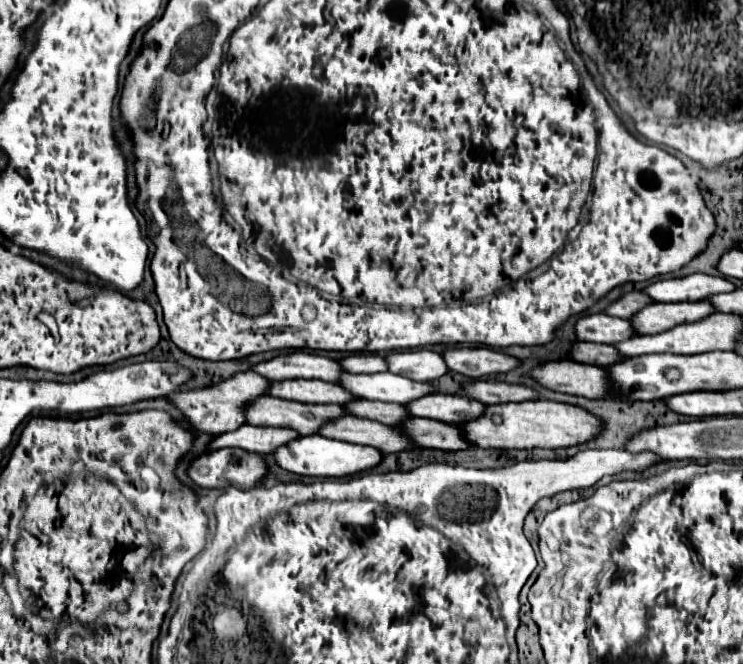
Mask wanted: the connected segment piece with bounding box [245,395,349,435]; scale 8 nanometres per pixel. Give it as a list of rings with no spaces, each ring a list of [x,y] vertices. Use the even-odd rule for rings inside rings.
[[[259,397],[249,407],[245,407],[245,417],[251,425],[271,425],[271,427],[291,427],[299,431],[301,435],[315,435],[323,427],[323,421],[333,421],[333,417],[343,417],[349,413],[343,413],[341,405],[311,405],[311,403],[297,403],[277,397]]]

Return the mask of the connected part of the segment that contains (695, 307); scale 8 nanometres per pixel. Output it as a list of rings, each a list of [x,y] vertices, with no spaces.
[[[709,301],[653,303],[641,309],[635,317],[631,317],[631,323],[639,335],[653,335],[687,321],[699,321],[703,317],[709,317],[711,313],[715,313],[715,307]]]

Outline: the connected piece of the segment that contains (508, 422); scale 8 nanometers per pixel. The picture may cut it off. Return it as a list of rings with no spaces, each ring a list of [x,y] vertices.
[[[525,401],[525,403],[507,403],[507,405],[489,405],[485,415],[481,415],[475,421],[469,423],[461,423],[457,427],[461,427],[467,435],[467,439],[475,445],[475,447],[493,447],[493,449],[567,449],[579,443],[587,443],[591,441],[591,437],[599,435],[599,429],[603,421],[593,415],[587,413],[583,407],[575,407],[575,405],[567,405],[567,403],[557,403],[557,401]]]

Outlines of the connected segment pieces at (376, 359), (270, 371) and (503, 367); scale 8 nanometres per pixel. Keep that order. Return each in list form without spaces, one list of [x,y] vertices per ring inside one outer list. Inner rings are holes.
[[[351,355],[341,361],[349,373],[379,373],[387,371],[387,361],[381,355]]]
[[[303,351],[279,355],[271,361],[255,365],[253,371],[271,381],[319,379],[319,381],[329,381],[329,383],[339,383],[339,373],[345,373],[345,369],[335,359],[303,353]]]
[[[489,347],[449,349],[449,351],[445,351],[443,357],[451,371],[457,371],[469,379],[471,377],[481,379],[487,375],[509,373],[521,365],[519,359],[515,359],[503,351],[493,351]]]

